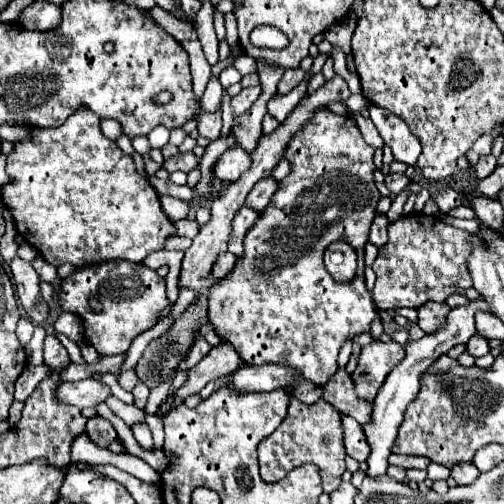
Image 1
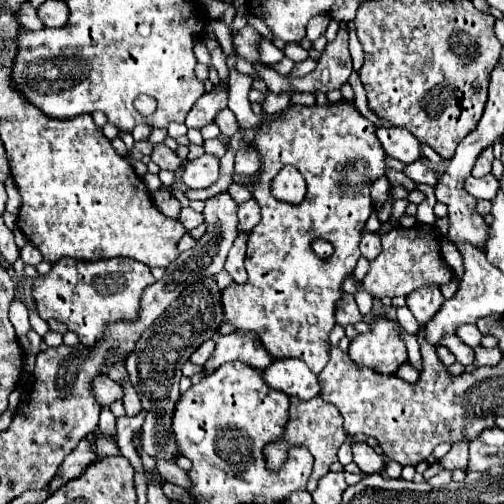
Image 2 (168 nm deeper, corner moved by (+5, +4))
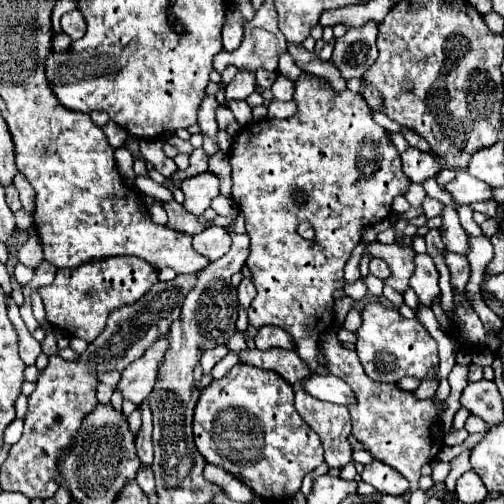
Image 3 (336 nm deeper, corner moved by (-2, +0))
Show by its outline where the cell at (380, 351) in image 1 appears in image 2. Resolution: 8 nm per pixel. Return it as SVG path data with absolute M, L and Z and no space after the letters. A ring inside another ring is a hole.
M387 316L373 318L369 332L359 334L349 346L349 358L379 374L393 374L407 360L401 324Z

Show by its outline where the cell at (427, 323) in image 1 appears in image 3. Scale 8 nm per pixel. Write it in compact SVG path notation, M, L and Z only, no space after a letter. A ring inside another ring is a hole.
M430 254L416 256L416 270L410 278L410 286L416 292L420 304L432 306L440 300L440 286L438 286L438 270L432 262Z

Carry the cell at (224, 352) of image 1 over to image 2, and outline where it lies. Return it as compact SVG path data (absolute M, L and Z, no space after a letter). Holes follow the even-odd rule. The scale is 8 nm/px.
M237 330L233 334L225 334L217 338L215 352L205 364L207 374L215 372L221 364L235 362L235 360L245 362L257 370L265 370L275 358L265 350L257 334L247 332L247 330Z

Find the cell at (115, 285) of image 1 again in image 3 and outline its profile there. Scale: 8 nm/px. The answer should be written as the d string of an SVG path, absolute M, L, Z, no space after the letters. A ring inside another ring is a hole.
M106 258L72 270L58 270L54 282L42 286L38 292L44 302L46 320L54 328L92 342L104 330L110 310L138 302L156 282L158 272L140 258Z

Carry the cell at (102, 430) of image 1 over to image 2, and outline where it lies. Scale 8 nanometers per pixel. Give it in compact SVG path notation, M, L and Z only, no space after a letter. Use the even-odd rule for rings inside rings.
M83 438L79 442L79 446L63 460L57 476L53 478L53 482L49 484L49 492L57 492L57 488L65 486L69 480L77 478L79 474L83 474L83 470L95 460L95 454L91 452L91 442L87 438Z

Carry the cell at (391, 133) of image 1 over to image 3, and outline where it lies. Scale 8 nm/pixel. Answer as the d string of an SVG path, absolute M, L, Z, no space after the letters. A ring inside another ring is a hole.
M408 148L400 154L402 170L412 182L424 182L426 178L434 178L440 170L440 162L430 154L418 148Z

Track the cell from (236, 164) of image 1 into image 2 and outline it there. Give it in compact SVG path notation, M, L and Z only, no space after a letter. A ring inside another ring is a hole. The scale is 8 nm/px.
M203 154L201 158L187 160L183 164L181 180L187 188L207 188L219 178L219 160L215 156Z

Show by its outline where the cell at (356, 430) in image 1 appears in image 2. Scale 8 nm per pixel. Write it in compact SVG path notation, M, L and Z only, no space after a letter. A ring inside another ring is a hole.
M353 442L353 458L355 458L355 464L361 468L363 474L383 474L385 464L387 464L387 458L377 454L367 444L355 444Z

